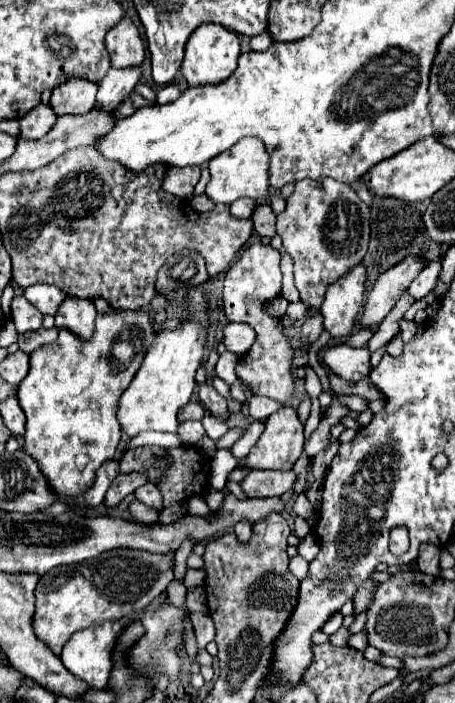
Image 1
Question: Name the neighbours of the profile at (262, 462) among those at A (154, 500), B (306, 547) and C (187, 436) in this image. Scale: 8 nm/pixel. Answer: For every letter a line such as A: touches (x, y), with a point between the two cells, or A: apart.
A: apart
B: apart
C: apart

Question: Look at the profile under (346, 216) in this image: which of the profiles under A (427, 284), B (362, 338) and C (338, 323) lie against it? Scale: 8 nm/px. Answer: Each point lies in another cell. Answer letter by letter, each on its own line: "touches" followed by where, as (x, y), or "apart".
A: apart
B: apart
C: touches (334, 283)

